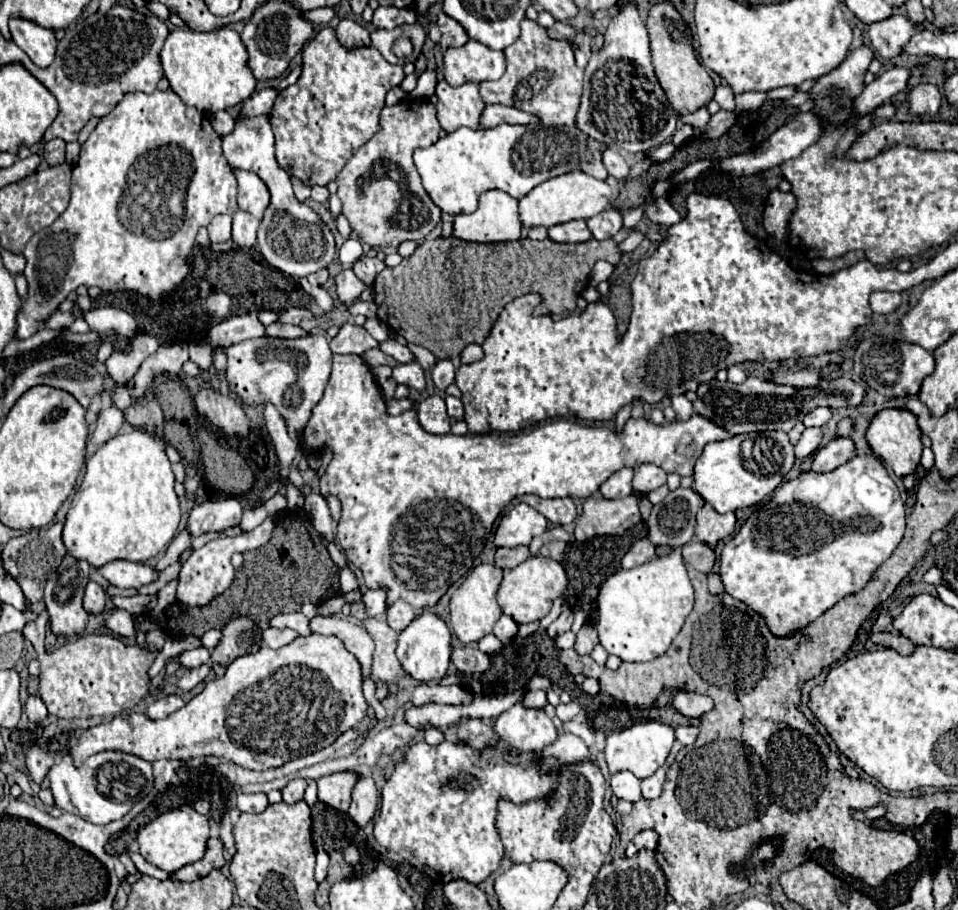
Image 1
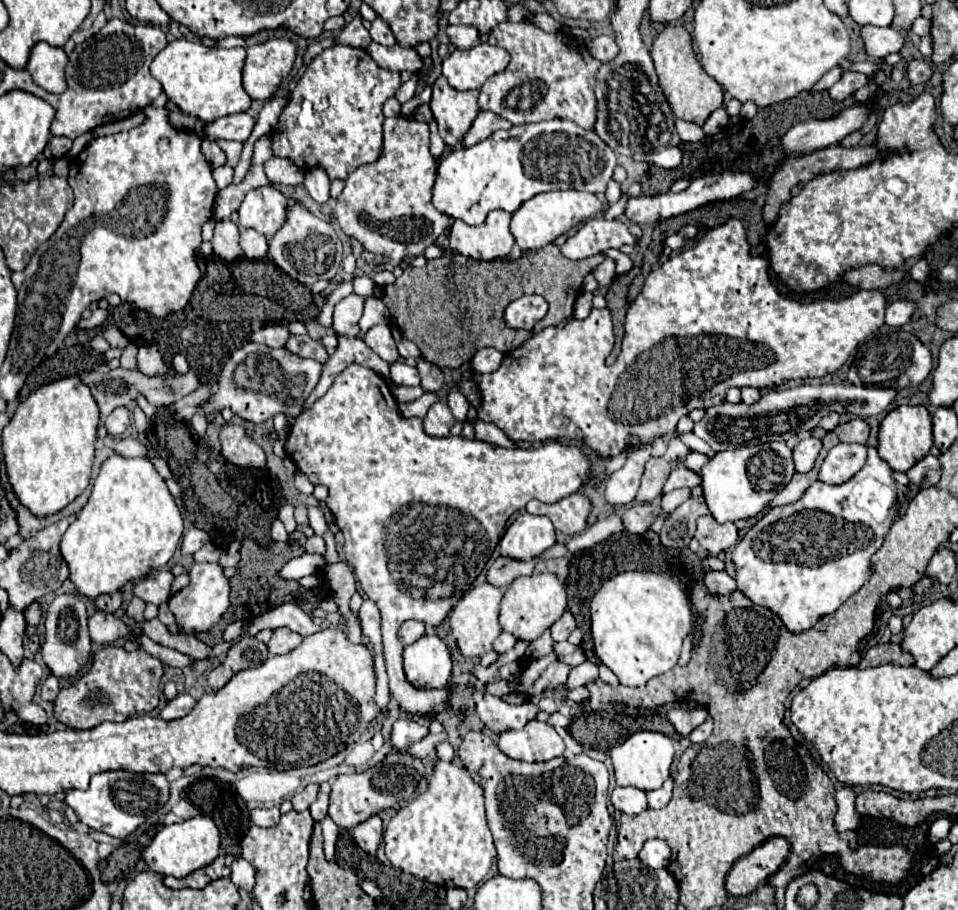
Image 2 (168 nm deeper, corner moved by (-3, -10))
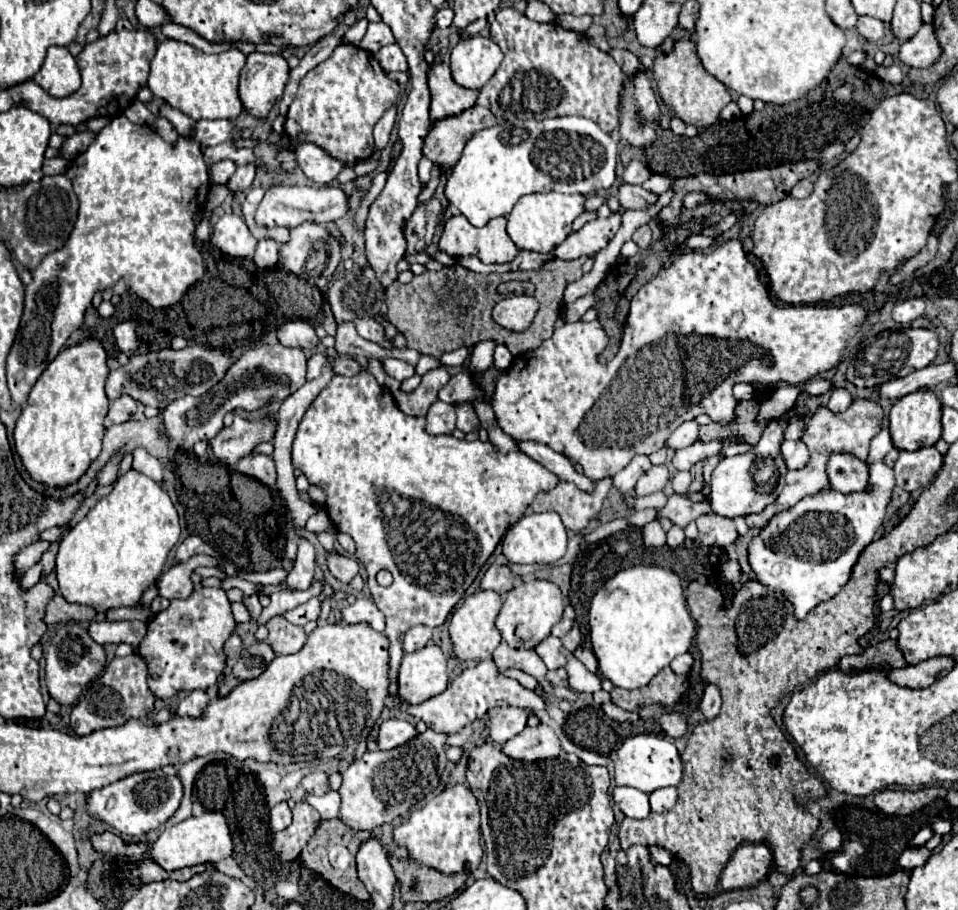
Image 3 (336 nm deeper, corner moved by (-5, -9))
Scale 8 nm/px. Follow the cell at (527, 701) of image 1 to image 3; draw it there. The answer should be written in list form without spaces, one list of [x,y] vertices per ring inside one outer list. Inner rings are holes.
[[[500,706],[490,716],[490,738],[498,744],[504,744],[506,740],[514,738],[526,728],[528,714],[524,708],[518,706]]]

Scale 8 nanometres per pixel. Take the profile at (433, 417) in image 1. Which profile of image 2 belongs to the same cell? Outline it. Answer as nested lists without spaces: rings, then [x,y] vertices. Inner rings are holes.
[[[434,403],[424,417],[424,431],[432,437],[448,437],[450,427],[456,423],[446,403]]]

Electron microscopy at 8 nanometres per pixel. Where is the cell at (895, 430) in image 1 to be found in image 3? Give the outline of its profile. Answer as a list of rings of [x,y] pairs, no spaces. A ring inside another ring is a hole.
[[[918,390],[918,392],[912,392],[912,394],[900,398],[892,406],[890,416],[888,416],[890,418],[890,436],[892,436],[894,448],[914,452],[920,448],[934,446],[942,434],[940,414],[942,414],[942,404],[932,390]]]

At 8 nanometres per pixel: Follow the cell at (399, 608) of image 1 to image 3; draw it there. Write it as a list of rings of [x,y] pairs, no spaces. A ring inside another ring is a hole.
[[[422,624],[412,626],[412,628],[404,634],[404,652],[414,652],[414,650],[426,646],[426,644],[430,642],[430,638],[432,638],[432,628],[422,626]]]

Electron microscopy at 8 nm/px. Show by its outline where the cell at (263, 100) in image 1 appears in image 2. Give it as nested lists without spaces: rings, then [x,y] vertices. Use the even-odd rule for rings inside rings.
[[[236,113],[226,115],[222,119],[216,119],[212,123],[204,125],[204,137],[218,141],[218,139],[234,139],[234,141],[246,141],[250,137],[250,131],[254,127],[254,119],[248,113]]]

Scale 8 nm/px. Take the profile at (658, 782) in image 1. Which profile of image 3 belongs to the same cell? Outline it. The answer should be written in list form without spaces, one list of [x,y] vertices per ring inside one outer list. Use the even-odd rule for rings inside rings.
[[[670,786],[670,788],[664,788],[664,790],[654,790],[650,794],[652,812],[666,812],[666,810],[670,810],[676,804],[676,794],[678,794],[676,786]]]

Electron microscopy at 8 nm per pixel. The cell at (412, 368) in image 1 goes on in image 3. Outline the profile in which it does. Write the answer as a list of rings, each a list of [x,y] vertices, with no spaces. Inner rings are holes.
[[[390,358],[388,362],[384,362],[384,370],[392,378],[396,378],[398,382],[402,382],[402,380],[406,380],[406,378],[410,378],[410,376],[416,374],[414,372],[414,366],[410,366],[408,362],[402,362],[402,360],[394,360],[394,358]]]

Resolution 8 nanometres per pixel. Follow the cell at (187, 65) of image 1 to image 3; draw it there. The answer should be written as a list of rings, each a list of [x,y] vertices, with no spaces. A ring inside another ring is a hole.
[[[164,40],[158,44],[156,56],[150,62],[150,78],[148,88],[156,98],[162,98],[172,108],[184,112],[192,120],[200,118],[228,118],[234,120],[244,110],[242,100],[238,96],[238,74],[246,64],[246,56],[230,48],[220,54],[204,54],[202,50],[178,42]]]

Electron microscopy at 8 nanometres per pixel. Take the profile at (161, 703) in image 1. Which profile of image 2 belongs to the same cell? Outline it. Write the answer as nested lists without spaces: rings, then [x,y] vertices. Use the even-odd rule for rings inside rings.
[[[182,693],[182,695],[178,695],[176,699],[172,699],[172,701],[162,709],[160,717],[166,719],[166,721],[170,721],[170,719],[180,719],[180,717],[188,715],[188,713],[194,709],[194,705],[196,705],[196,699],[194,699],[192,695],[188,695],[188,693]]]

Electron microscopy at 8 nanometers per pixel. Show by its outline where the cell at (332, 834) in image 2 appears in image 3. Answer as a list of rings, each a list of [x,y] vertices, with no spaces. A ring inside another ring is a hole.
[[[328,792],[320,798],[304,794],[304,800],[310,802],[312,806],[316,806],[316,810],[320,812],[322,818],[336,818],[338,816],[338,808],[340,808],[340,794],[338,792]]]

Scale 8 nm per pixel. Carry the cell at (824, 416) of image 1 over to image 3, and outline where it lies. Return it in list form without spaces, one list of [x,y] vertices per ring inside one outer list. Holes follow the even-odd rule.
[[[834,388],[832,390],[832,396],[830,396],[830,402],[828,402],[828,410],[838,414],[838,412],[844,412],[848,406],[852,404],[852,396],[846,388]]]

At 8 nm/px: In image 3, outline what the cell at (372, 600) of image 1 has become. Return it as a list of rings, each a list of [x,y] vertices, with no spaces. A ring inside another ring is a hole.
[[[364,596],[356,598],[354,604],[342,610],[342,620],[348,624],[366,622],[376,632],[384,632],[384,614],[376,608],[376,604],[370,598],[364,598]]]

